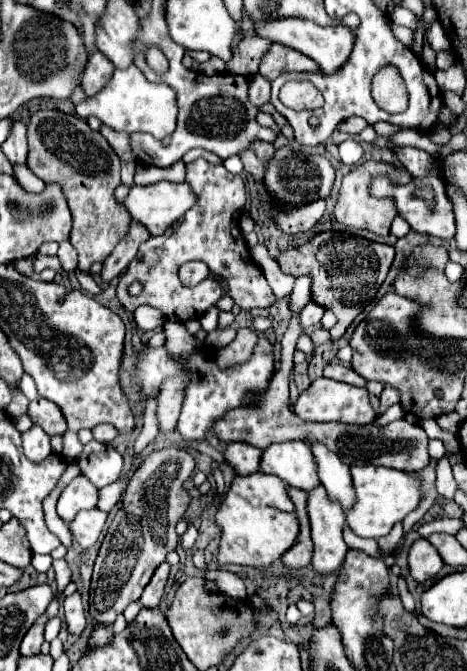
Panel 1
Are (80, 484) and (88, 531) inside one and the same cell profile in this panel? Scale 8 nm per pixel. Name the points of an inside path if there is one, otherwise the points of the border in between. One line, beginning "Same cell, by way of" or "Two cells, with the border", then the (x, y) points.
Two cells, with the border (68, 525), (77, 517), (78, 513), (81, 513), (85, 510), (92, 510), (93, 508), (97, 508)

